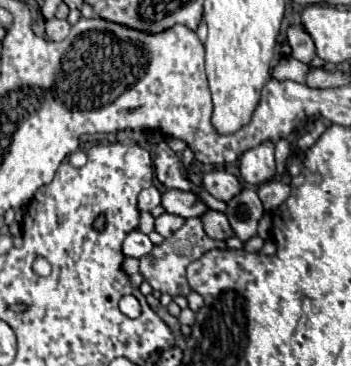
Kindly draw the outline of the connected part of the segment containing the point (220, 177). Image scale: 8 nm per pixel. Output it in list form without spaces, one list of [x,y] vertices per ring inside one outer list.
[[[225,169],[213,170],[203,177],[203,187],[219,201],[229,201],[241,191],[239,179]]]

